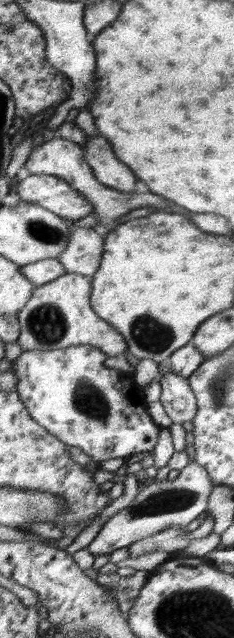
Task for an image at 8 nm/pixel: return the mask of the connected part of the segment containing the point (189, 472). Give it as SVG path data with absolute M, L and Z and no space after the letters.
M195 461L165 480L158 481L155 477L143 479L131 504L109 518L84 552L93 554L93 557L110 554L116 549L128 547L135 541L151 537L169 527L185 529L191 521L195 521L206 511L212 489L213 483L207 470Z

